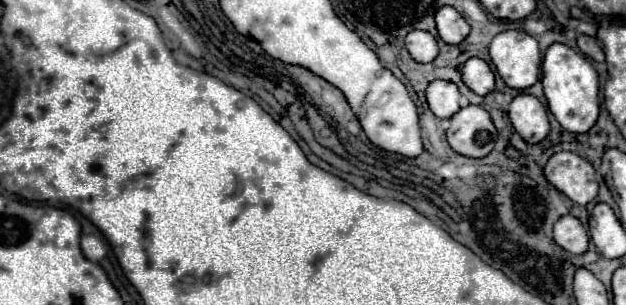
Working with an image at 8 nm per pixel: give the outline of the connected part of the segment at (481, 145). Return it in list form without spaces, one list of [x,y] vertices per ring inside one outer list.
[[[465,106],[451,118],[447,142],[457,154],[483,158],[493,150],[495,140],[497,130],[483,106]]]

